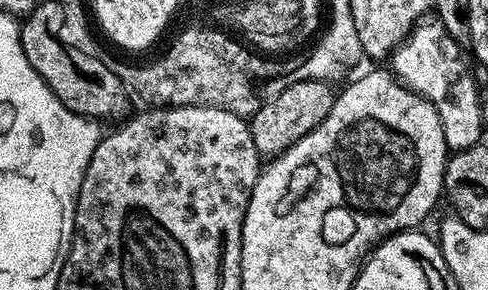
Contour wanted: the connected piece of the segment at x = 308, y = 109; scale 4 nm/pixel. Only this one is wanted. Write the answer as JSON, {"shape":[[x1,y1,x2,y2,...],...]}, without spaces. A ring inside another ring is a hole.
{"shape":[[323,80,298,81,296,84,286,86,276,97,265,99,250,117,254,146,260,151,261,157,271,158,284,153,287,148,294,146,294,142,298,142,310,130,317,128,326,118,326,114,330,114,332,104,336,101,337,93,334,88,332,92,332,88,333,85,331,83]]}

